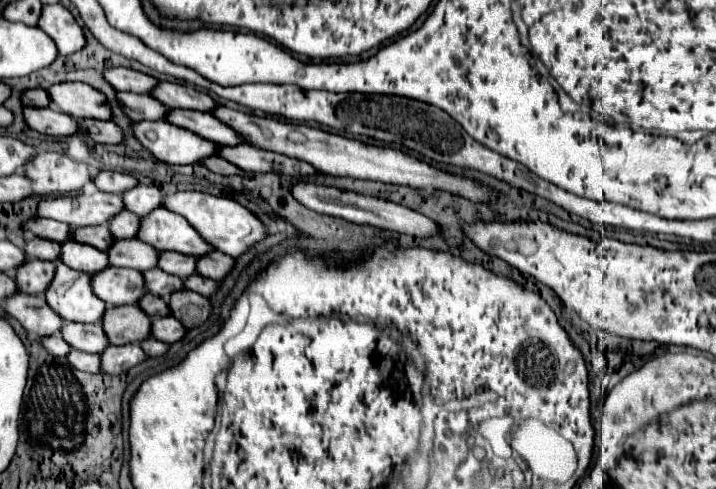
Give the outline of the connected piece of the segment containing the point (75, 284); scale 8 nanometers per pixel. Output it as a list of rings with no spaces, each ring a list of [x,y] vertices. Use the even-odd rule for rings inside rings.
[[[55,261],[55,277],[45,291],[45,299],[65,321],[95,323],[101,321],[105,311],[103,301],[91,293],[89,273],[69,269],[59,261]]]

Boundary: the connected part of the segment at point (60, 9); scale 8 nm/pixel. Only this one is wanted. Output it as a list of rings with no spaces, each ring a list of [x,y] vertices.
[[[61,3],[43,5],[39,29],[43,29],[55,41],[59,55],[75,53],[85,45],[83,29],[75,23],[73,15]]]

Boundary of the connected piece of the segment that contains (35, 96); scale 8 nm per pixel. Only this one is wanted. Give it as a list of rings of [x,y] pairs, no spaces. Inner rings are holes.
[[[25,89],[21,93],[21,101],[27,107],[47,107],[49,105],[47,91],[43,91],[43,89]]]

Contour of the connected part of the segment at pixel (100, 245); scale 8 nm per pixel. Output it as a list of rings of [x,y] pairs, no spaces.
[[[99,225],[99,227],[75,227],[71,237],[73,237],[73,241],[93,245],[93,247],[97,247],[101,251],[107,249],[107,245],[111,245],[111,241],[113,241],[107,225]]]

